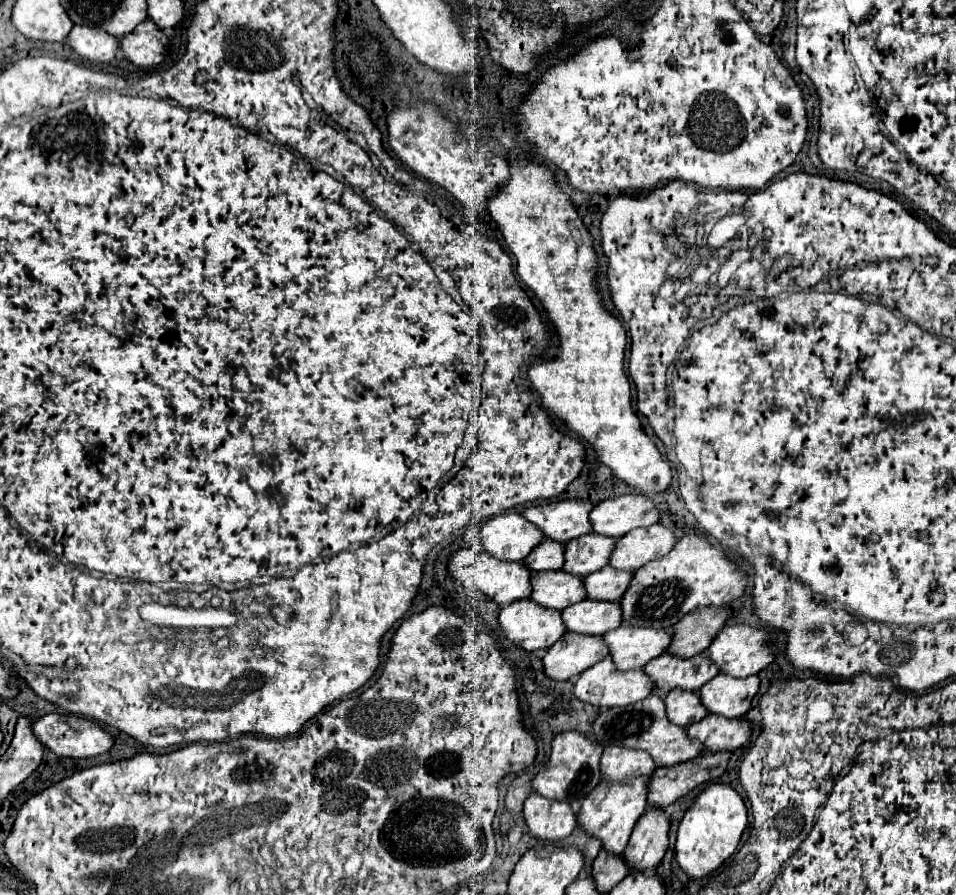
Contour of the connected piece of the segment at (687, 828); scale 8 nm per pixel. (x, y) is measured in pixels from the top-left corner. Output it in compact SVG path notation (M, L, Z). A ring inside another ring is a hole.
M710 783L702 789L696 801L686 809L676 839L676 859L678 865L692 877L700 879L716 871L738 847L742 831L748 825L746 805L742 795L726 783Z

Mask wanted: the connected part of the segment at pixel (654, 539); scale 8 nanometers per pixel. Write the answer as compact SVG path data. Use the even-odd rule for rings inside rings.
M660 523L652 527L632 529L630 533L616 541L608 565L620 571L634 573L644 563L664 557L674 547L674 543L676 543L674 533L662 527Z

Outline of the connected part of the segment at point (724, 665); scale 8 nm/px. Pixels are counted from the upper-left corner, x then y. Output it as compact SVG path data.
M748 625L724 627L706 649L708 659L718 665L720 673L730 677L748 677L760 673L774 655L766 645L770 637Z

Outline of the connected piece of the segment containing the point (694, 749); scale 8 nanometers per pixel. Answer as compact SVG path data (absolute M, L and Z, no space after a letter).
M654 693L638 703L600 711L592 721L592 737L602 747L620 745L626 749L646 751L658 767L672 767L672 765L684 763L692 757L698 757L704 751L704 745L688 739L686 729L680 729L678 725L672 725L668 721L668 717L664 715L664 701Z

